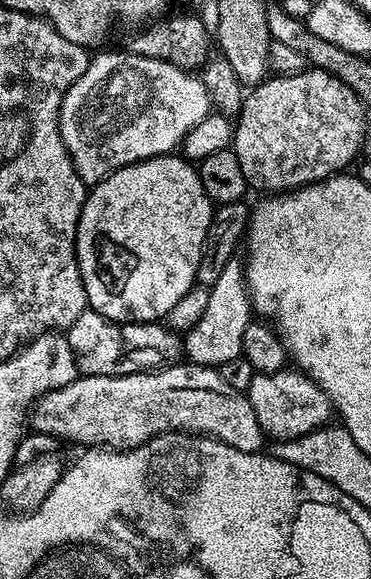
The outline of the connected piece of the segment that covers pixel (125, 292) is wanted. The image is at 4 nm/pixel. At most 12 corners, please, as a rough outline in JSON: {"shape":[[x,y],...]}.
{"shape":[[176,153],[87,192],[88,306],[167,320],[196,282],[214,204]]}

